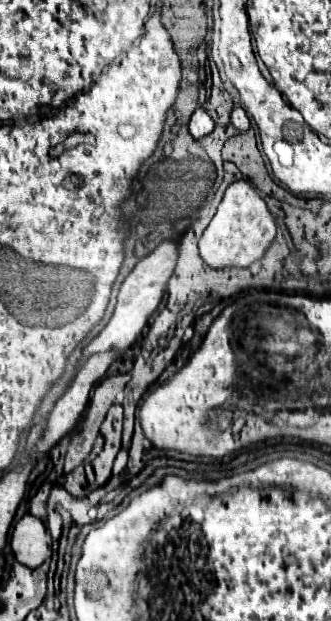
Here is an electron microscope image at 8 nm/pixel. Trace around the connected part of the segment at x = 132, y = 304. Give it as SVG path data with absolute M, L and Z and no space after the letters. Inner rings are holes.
M167 239L167 241L159 243L153 253L149 253L145 259L141 259L135 265L135 269L127 275L127 279L123 281L123 285L119 289L117 307L115 307L115 313L113 313L109 325L83 349L83 359L79 361L79 365L83 365L87 361L87 357L93 353L101 353L101 351L109 351L109 349L123 351L137 341L137 337L143 333L145 325L149 323L149 317L157 311L157 307L165 295L167 281L171 277L171 271L177 265L177 257L179 257L179 243L175 239Z

